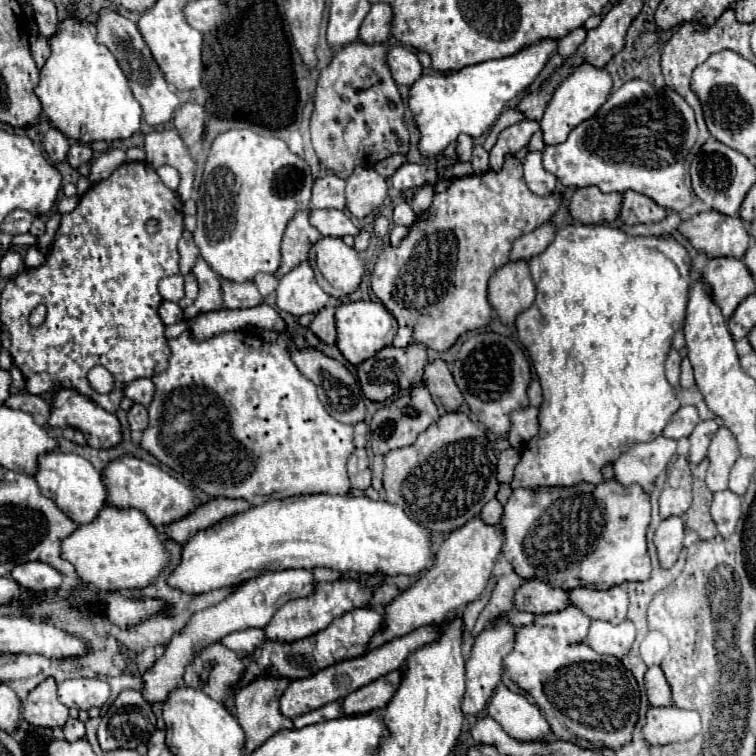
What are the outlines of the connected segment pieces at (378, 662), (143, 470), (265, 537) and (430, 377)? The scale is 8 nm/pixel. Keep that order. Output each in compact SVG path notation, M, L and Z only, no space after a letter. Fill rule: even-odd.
M424 626L424 628L418 628L418 630L410 632L404 638L396 638L396 640L392 640L392 642L388 642L388 644L376 648L376 650L368 650L364 656L328 666L328 668L316 672L310 678L294 680L294 682L290 682L288 690L280 698L280 712L286 718L294 720L300 714L306 714L308 710L316 710L316 706L326 706L328 702L340 702L342 698L346 698L348 694L352 694L360 686L366 686L368 682L372 682L376 678L382 678L384 674L388 674L392 670L400 670L410 652L414 652L416 648L420 648L420 646L424 646L424 644L436 640L436 638L438 638L438 626Z
M122 456L118 460L112 460L104 468L102 478L104 478L104 486L108 486L108 506L116 506L118 510L136 508L156 528L162 528L174 520L180 520L196 508L196 494L188 486L172 478L160 466L148 464L134 456Z
M292 496L284 500L272 500L262 506L254 506L242 514L228 516L218 524L200 530L194 534L182 548L182 558L176 570L168 576L168 586L178 588L184 594L204 594L220 590L226 586L242 584L244 580L256 578L268 570L286 570L286 568L316 568L326 566L338 572L354 572L360 576L372 574L418 574L428 568L432 558L430 534L410 520L406 512L384 500L370 500L366 496L348 498L348 496Z
M434 360L426 366L424 370L424 384L432 394L432 400L438 408L452 412L452 410L460 410L464 398L458 390L458 386L454 384L454 378L446 366L446 362L442 360Z

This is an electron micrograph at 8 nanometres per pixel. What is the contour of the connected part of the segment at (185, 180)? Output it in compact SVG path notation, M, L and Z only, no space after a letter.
M154 130L146 136L144 150L148 150L148 160L146 160L148 166L160 168L168 164L180 172L180 186L176 192L180 200L186 202L192 194L196 162L190 156L188 148L184 146L180 134L176 130Z

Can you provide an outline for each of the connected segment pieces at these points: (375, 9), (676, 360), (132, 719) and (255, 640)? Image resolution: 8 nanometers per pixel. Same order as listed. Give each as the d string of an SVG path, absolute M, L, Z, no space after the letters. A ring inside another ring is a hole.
M374 4L368 16L364 18L360 30L358 30L358 42L364 42L368 46L376 42L384 42L390 36L390 22L392 22L392 10L388 4Z
M672 348L672 350L670 350L670 354L668 354L668 358L666 358L666 378L668 378L668 382L670 382L672 386L678 386L680 362L682 362L680 354Z
M124 690L102 716L98 726L98 742L104 752L116 748L136 748L148 742L156 718L140 690Z
M248 628L248 630L242 630L242 632L228 634L228 636L222 638L220 642L222 642L224 646L228 646L230 650L234 650L234 652L248 654L248 652L252 652L262 640L264 640L264 632L262 632L262 630L258 630L258 628Z

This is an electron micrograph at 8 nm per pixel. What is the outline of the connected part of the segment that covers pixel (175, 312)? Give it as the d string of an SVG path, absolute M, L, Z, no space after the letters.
M164 300L162 304L160 304L160 308L158 308L158 314L160 314L160 318L162 318L162 322L166 324L166 326L170 326L170 324L176 324L176 322L182 322L182 308L176 304L176 302L168 302L168 300Z

